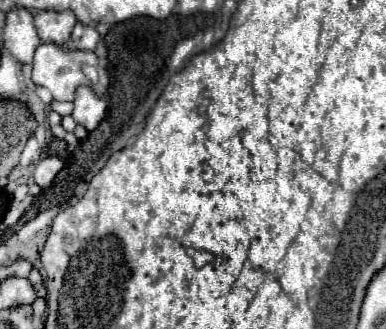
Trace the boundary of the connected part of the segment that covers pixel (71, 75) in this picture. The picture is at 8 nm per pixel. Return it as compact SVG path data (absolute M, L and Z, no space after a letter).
M43 44L37 48L35 52L35 60L33 60L33 82L37 86L47 88L55 100L67 100L71 102L71 98L75 98L75 90L79 86L91 86L95 90L95 94L99 94L101 98L105 96L107 88L109 88L109 76L107 70L99 68L97 56L93 52L67 52L55 44Z

